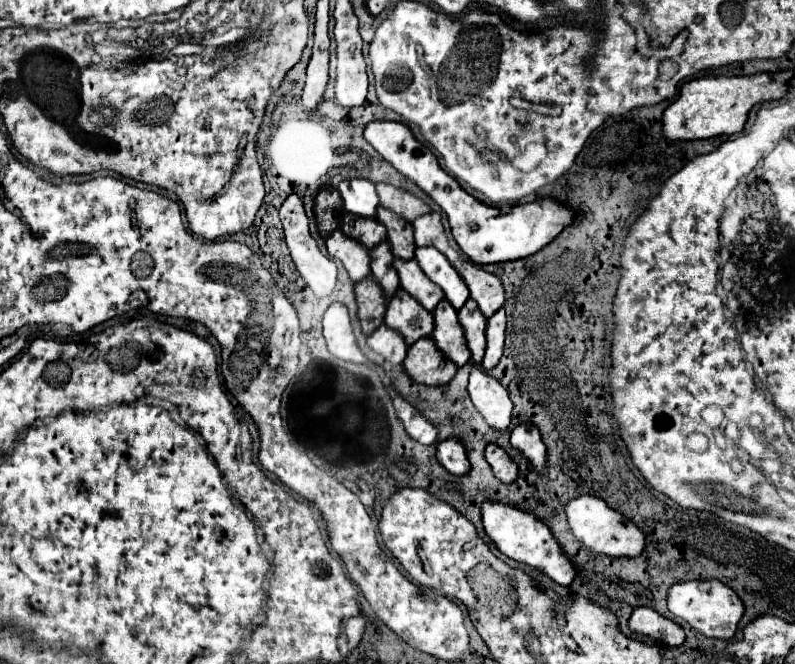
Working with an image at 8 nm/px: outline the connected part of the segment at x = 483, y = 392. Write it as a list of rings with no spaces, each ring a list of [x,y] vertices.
[[[474,367],[470,373],[468,393],[474,407],[492,429],[506,431],[510,427],[512,401],[508,391],[494,377],[488,377],[484,371]]]

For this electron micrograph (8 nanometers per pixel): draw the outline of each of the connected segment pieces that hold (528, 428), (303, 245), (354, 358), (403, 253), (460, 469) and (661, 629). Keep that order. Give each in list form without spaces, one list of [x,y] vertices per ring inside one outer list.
[[[526,423],[518,425],[512,429],[510,443],[528,459],[532,469],[538,475],[542,475],[542,471],[546,469],[546,445],[542,443],[538,429],[534,429],[534,425],[526,425]]]
[[[290,195],[284,205],[280,207],[280,221],[282,221],[282,227],[284,227],[284,237],[286,237],[286,243],[288,243],[288,249],[290,249],[290,255],[292,255],[292,261],[298,269],[298,273],[302,275],[302,279],[306,281],[306,285],[314,291],[316,297],[328,297],[334,287],[336,287],[336,263],[328,257],[324,257],[316,245],[316,241],[310,237],[310,231],[308,231],[308,217],[304,213],[304,205],[300,201],[298,195]]]
[[[332,303],[324,315],[324,339],[328,345],[328,351],[348,363],[360,363],[360,365],[368,365],[374,367],[358,349],[354,333],[352,333],[352,325],[350,325],[350,317],[348,317],[348,309],[342,303]]]
[[[378,209],[376,219],[386,227],[388,231],[388,243],[392,249],[392,255],[404,261],[414,259],[414,235],[412,235],[412,223],[402,221],[402,217],[394,217],[394,213],[386,213],[386,209]]]
[[[446,439],[446,441],[440,441],[436,449],[438,449],[436,459],[448,473],[462,477],[470,471],[470,463],[466,461],[466,451],[462,449],[460,441]]]
[[[638,607],[632,611],[630,631],[638,633],[638,635],[648,635],[668,647],[678,647],[684,643],[682,627],[670,619],[664,619],[650,607]]]

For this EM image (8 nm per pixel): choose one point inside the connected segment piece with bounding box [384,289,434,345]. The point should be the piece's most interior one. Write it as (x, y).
(402, 309)

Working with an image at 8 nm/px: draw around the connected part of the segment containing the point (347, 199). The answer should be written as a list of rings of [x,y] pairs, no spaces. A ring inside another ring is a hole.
[[[348,179],[338,185],[338,191],[344,199],[346,211],[360,217],[374,217],[378,209],[378,195],[370,181],[366,179]]]

